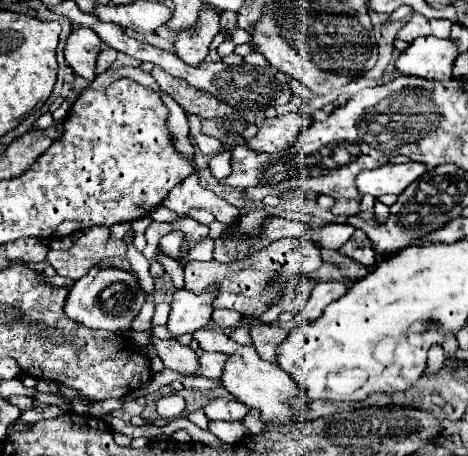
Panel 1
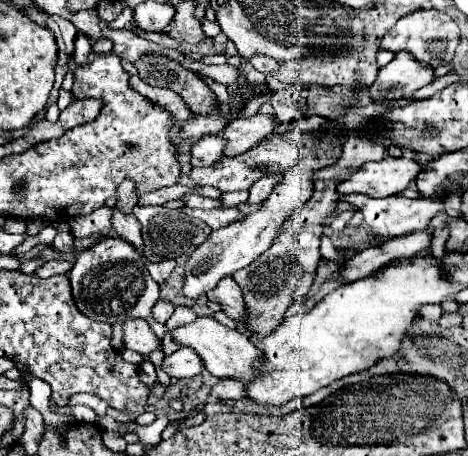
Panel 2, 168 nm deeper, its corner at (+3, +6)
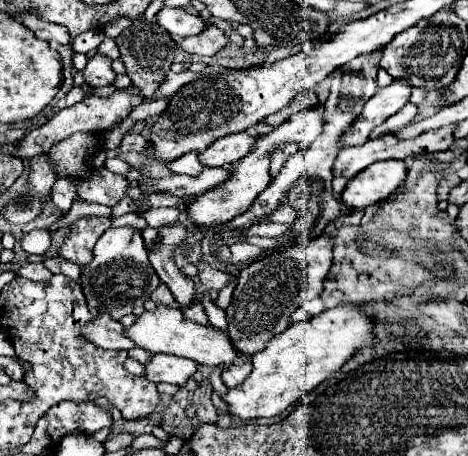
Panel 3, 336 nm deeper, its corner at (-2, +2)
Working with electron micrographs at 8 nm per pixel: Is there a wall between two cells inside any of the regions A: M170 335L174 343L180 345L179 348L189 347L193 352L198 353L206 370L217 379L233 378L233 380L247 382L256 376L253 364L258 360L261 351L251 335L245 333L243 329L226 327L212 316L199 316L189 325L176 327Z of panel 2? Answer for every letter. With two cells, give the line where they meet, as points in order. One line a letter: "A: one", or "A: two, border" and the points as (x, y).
A: one

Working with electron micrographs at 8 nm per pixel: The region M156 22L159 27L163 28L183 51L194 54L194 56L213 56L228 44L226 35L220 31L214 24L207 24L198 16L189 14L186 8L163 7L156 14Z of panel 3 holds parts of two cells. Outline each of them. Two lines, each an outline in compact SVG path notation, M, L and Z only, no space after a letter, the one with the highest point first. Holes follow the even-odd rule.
M163 7L156 14L156 22L177 44L187 36L196 35L205 28L205 23L198 16L189 14L186 8Z
M205 24L205 28L193 36L187 36L178 43L183 51L194 56L213 56L228 44L226 35L214 24Z

